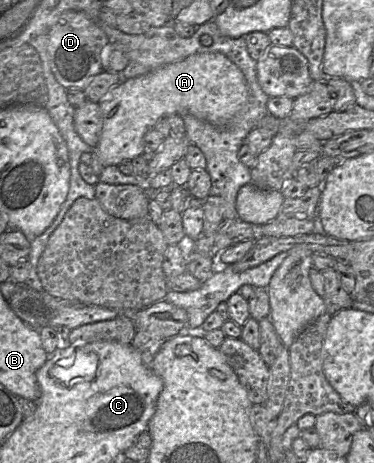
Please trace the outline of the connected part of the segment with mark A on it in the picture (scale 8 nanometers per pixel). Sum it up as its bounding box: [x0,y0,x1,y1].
[91,53,248,176]

